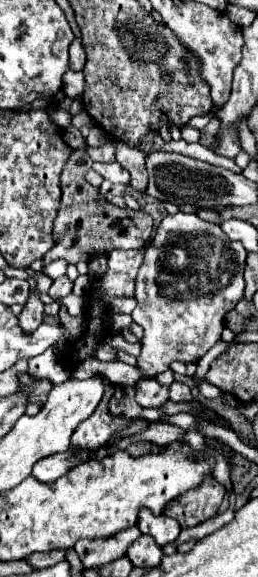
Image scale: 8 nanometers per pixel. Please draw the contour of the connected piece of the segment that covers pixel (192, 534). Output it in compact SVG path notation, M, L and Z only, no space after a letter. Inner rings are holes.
M231 494L229 496L229 500L231 501L230 507L228 510L222 514L218 514L215 517L208 519L207 521L190 528L182 528L179 534L179 537L176 539L176 544L180 545L183 542L189 540L201 540L203 537L210 535L211 533L215 532L217 529L221 528L227 522L230 522L234 519L235 503L236 495Z

